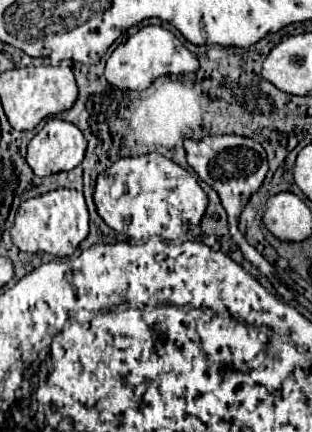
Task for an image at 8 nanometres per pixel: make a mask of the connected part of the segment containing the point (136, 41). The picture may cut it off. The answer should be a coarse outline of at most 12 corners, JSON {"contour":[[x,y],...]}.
{"contour":[[145,26],[105,66],[111,86],[145,90],[159,76],[195,72],[181,40]]}

